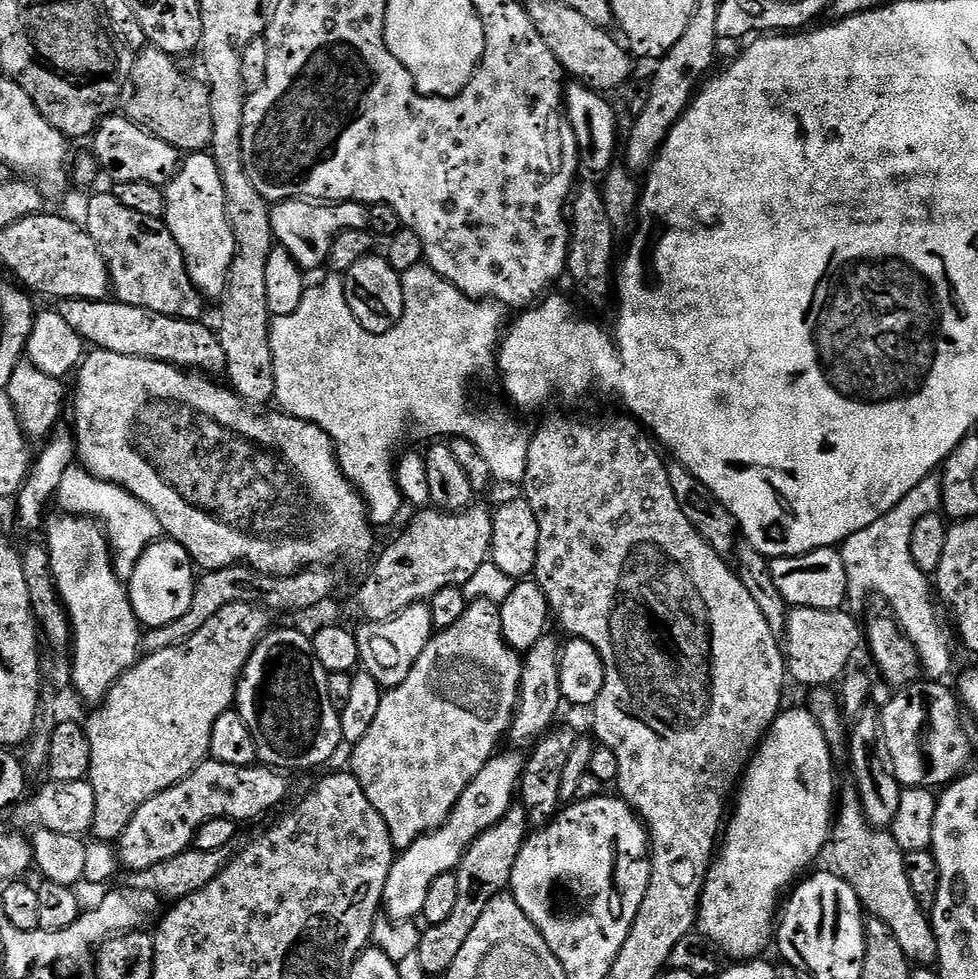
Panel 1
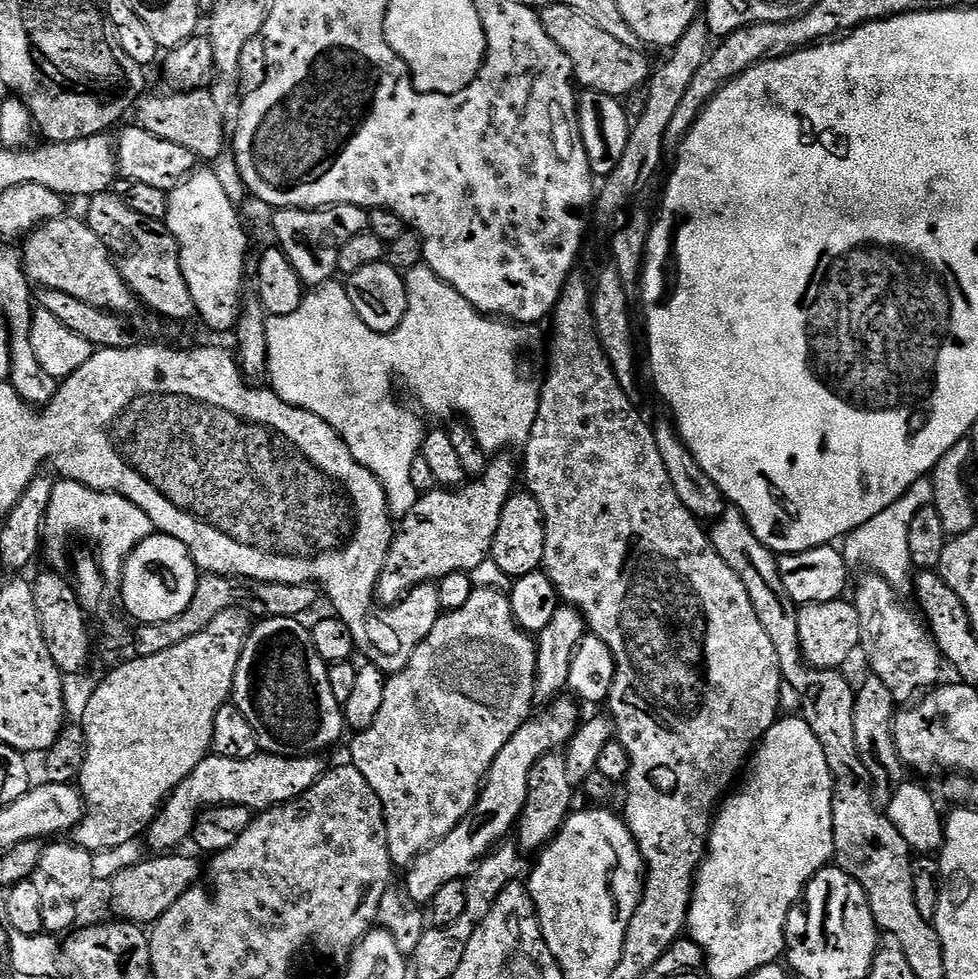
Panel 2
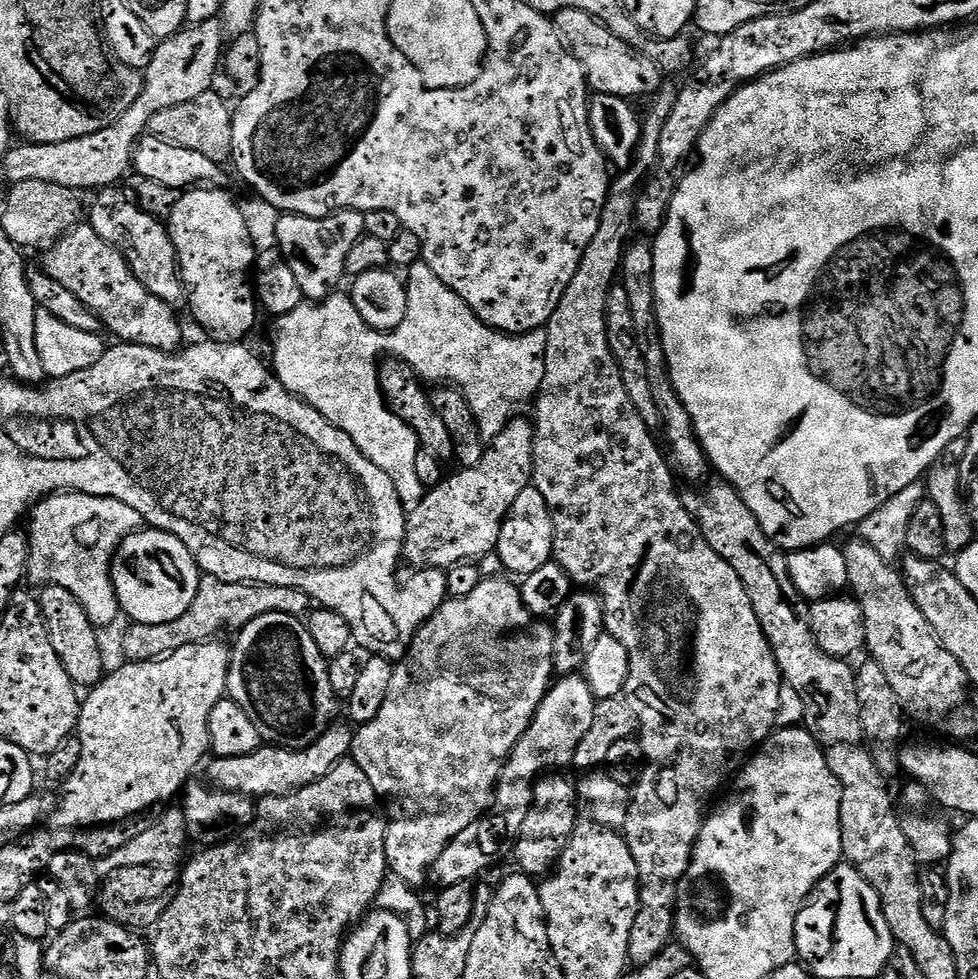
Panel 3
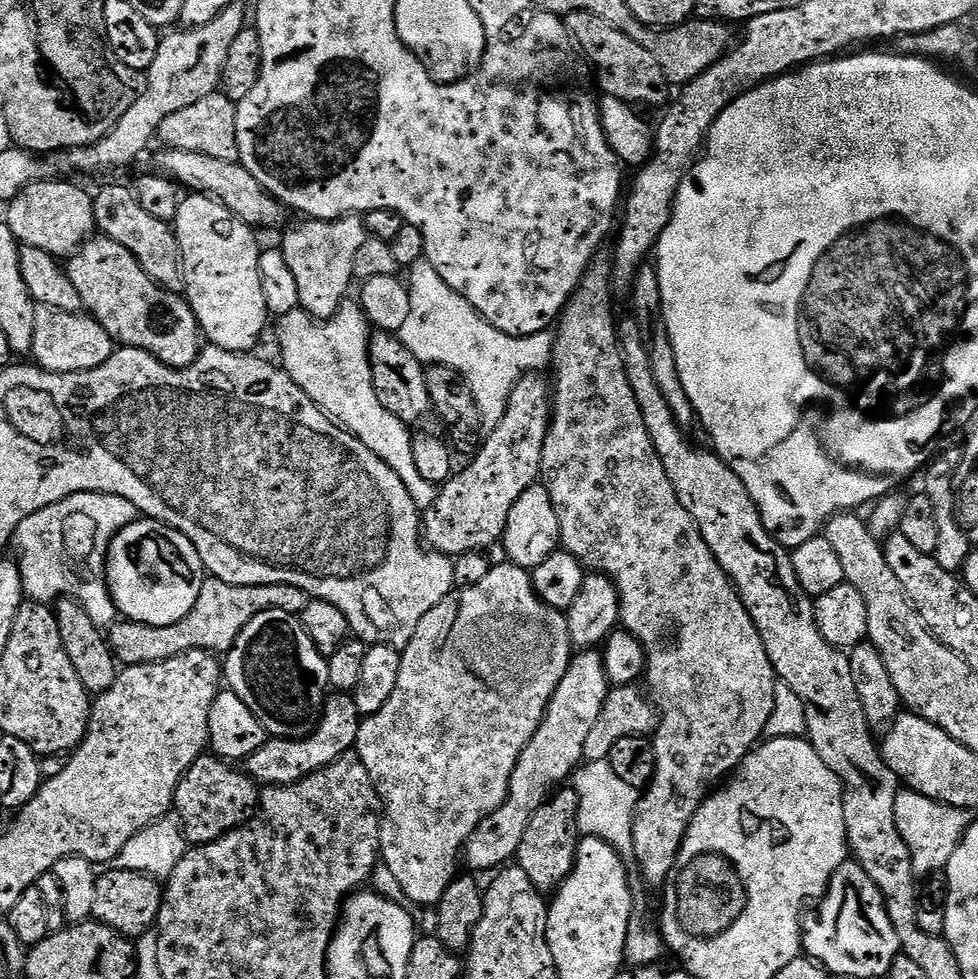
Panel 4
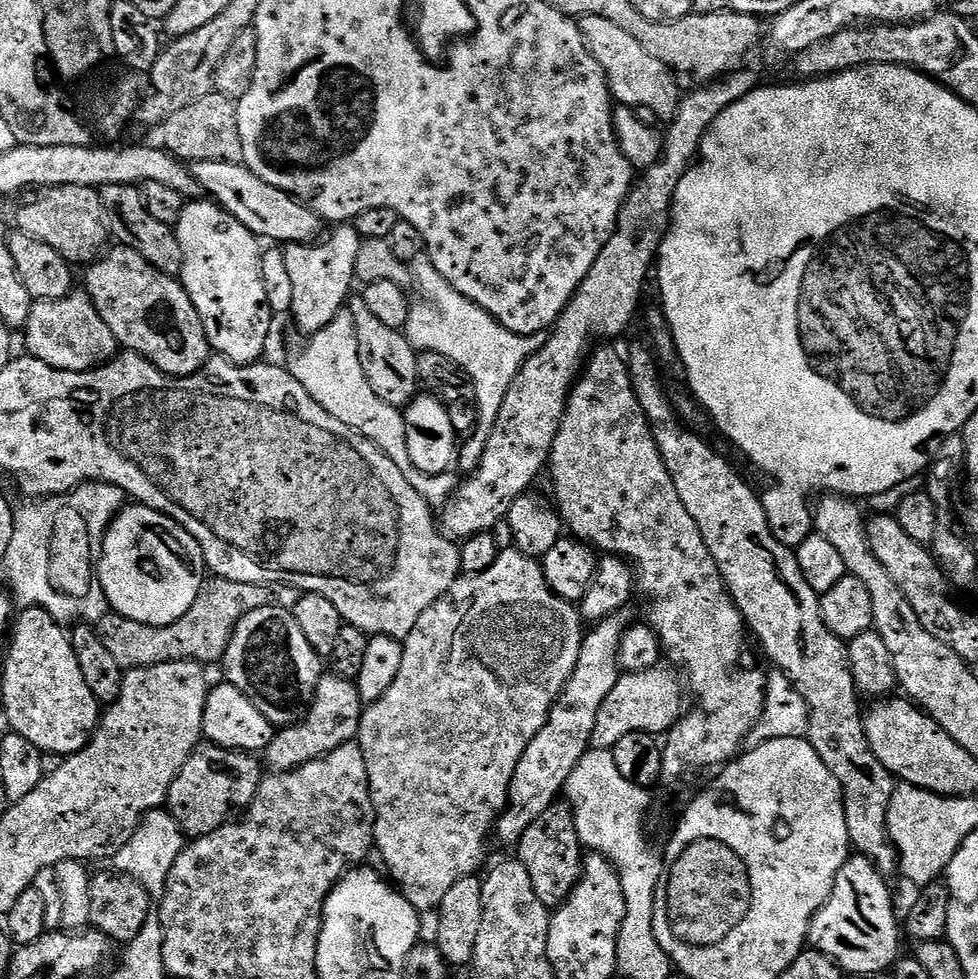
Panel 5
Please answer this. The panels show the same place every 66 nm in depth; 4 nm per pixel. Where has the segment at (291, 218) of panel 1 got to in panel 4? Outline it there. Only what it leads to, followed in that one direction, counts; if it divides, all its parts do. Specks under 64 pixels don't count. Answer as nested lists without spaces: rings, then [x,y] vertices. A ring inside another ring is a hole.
[[[359,215],[340,216],[337,220],[305,219],[284,236],[282,251],[286,266],[298,284],[300,308],[316,320],[328,320],[345,303],[348,287],[354,284],[354,257],[358,246],[370,237]]]

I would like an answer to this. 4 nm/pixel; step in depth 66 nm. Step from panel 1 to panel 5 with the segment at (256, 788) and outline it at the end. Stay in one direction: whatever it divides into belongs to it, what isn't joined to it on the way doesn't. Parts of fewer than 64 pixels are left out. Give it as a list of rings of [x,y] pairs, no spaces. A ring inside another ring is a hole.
[[[335,674],[321,676],[318,690],[306,709],[304,719],[291,728],[279,729],[273,735],[270,746],[262,753],[263,763],[267,767],[269,764],[273,773],[289,772],[338,750],[338,746],[353,743],[359,737],[360,720],[364,717],[365,707],[356,689],[356,681]]]

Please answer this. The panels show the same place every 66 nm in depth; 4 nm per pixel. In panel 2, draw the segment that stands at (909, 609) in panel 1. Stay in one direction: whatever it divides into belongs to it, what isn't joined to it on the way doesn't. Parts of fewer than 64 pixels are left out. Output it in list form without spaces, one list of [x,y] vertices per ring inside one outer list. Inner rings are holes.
[[[925,478],[914,482],[902,498],[898,498],[882,514],[874,514],[870,522],[858,526],[849,536],[842,541],[842,551],[849,565],[861,564],[864,570],[871,570],[875,575],[886,578],[897,590],[903,589],[903,584],[913,575],[914,569],[910,558],[910,522],[914,522],[914,514],[918,510],[932,504],[932,481]]]

